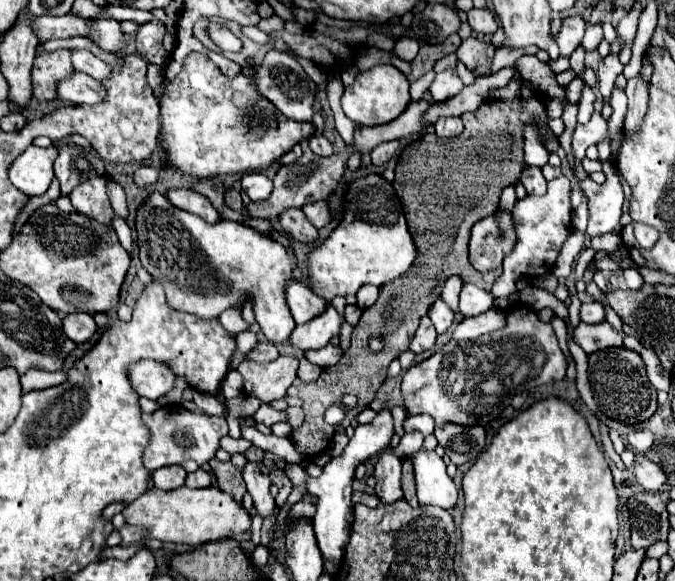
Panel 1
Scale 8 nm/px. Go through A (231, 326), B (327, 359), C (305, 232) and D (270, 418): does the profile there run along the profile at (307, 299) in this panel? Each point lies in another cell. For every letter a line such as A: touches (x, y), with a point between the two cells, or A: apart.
A: apart
B: apart
C: apart
D: apart

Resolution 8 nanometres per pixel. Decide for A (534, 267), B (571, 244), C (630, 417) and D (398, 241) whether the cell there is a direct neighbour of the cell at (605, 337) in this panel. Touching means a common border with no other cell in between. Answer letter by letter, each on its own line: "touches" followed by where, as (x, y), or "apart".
A: apart
B: apart
C: touches (605, 349)
D: apart

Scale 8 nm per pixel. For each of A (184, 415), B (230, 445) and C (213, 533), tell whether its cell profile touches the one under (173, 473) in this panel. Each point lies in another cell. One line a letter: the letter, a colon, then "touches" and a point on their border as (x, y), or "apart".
A: touches (165, 466)
B: apart
C: touches (169, 490)

